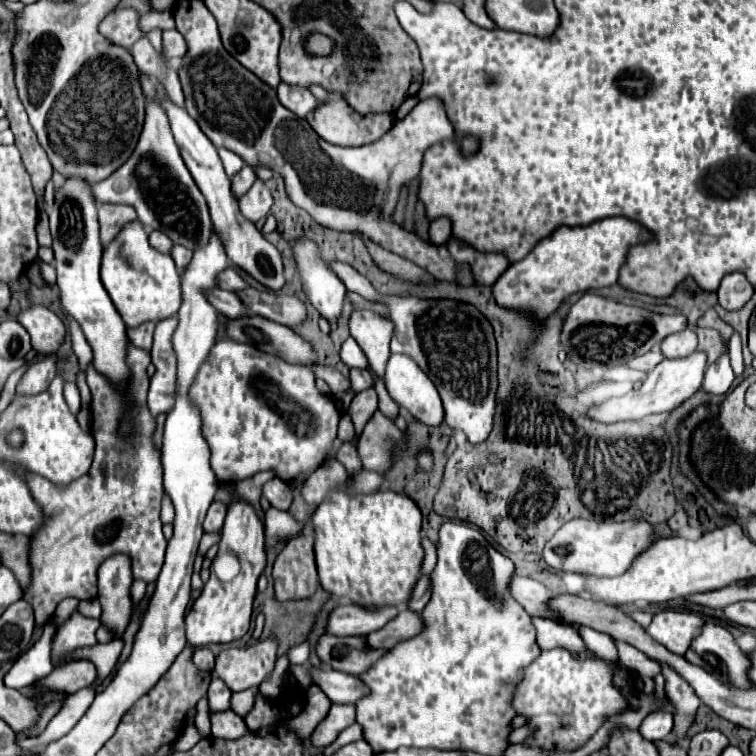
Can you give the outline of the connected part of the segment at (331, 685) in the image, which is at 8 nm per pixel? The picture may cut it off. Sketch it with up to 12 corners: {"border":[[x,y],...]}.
{"border":[[312,667],[312,683],[332,703],[368,693],[358,677]]}

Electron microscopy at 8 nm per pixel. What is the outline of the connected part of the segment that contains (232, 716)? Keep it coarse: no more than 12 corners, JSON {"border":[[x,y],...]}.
{"border":[[230,709],[210,713],[212,737],[238,739],[248,733]]}

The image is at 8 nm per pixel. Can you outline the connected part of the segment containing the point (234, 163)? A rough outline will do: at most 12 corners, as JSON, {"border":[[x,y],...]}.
{"border":[[218,149],[218,155],[224,163],[226,175],[232,177],[244,161],[228,151]]}

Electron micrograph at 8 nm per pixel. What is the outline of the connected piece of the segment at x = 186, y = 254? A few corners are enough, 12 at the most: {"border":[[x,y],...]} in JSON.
{"border":[[174,245],[172,259],[174,259],[178,273],[192,259],[192,251],[186,247]]}

